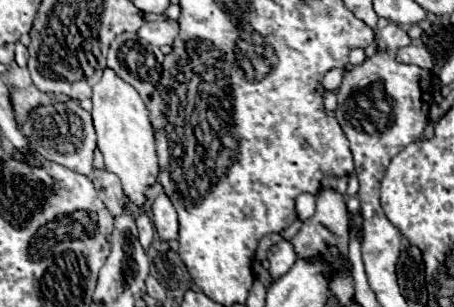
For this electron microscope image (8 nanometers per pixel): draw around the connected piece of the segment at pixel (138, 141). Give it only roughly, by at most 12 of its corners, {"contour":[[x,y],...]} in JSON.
{"contour":[[106,69],[92,119],[134,205],[160,173],[148,109]]}

